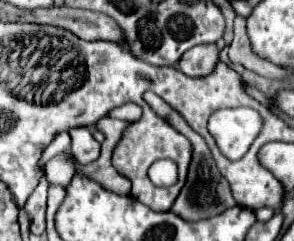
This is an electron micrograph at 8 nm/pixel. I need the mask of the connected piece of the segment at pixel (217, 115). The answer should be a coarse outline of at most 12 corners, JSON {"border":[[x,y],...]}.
{"border":[[252,108],[216,110],[208,130],[228,160],[248,152],[260,128]]}

